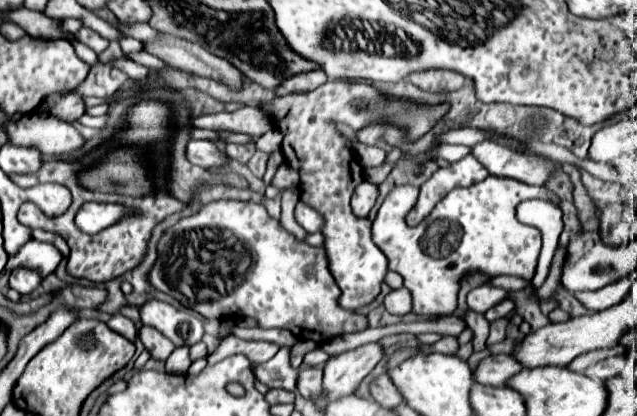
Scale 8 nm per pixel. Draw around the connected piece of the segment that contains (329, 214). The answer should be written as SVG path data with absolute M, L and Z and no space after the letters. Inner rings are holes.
M327 82L307 94L281 96L267 104L273 108L277 128L283 132L283 156L301 174L301 200L323 214L325 226L325 250L329 258L329 270L341 288L339 306L345 310L359 310L377 298L387 274L387 258L371 240L371 220L357 218L349 206L355 186L363 180L361 166L349 146L349 140L335 130L333 122L345 122L353 130L389 118L407 128L413 138L423 136L445 112L447 106L415 106L407 102L387 100L369 84L353 82Z

